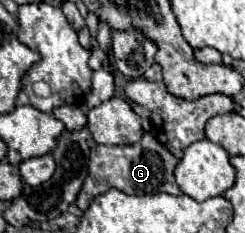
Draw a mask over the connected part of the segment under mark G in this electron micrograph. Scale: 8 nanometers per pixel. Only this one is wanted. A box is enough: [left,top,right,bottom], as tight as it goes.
[78,134,180,204]

